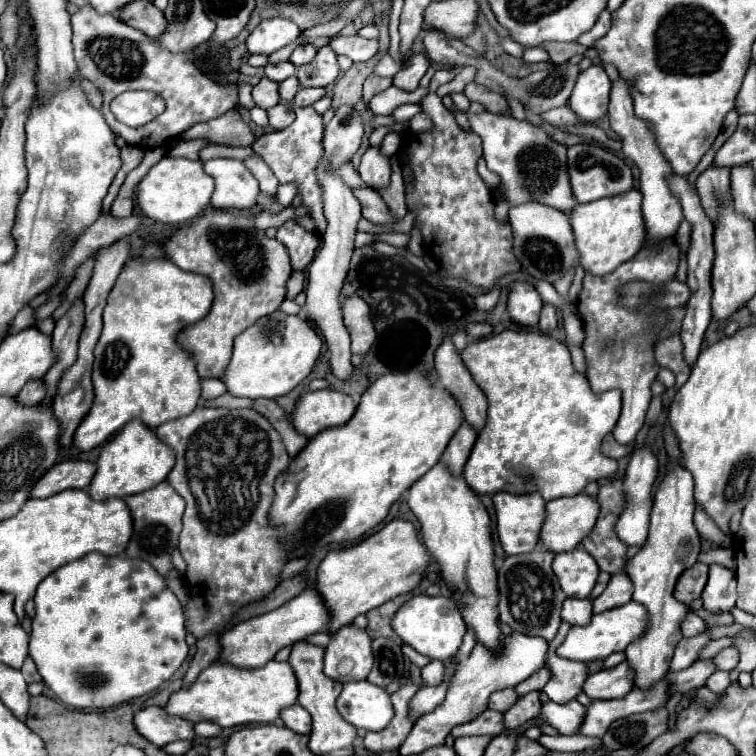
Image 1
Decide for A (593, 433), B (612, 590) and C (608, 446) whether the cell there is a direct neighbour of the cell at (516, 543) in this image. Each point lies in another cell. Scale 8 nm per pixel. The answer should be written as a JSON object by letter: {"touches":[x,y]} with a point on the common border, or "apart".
{"A":{"touches":[522,493]},"B":"apart","C":"apart"}

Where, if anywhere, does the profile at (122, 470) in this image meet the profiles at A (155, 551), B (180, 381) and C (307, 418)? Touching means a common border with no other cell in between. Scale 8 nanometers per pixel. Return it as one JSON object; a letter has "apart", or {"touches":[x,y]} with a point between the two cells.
{"A":{"touches":[144,491]},"B":{"touches":[125,425]},"C":"apart"}

